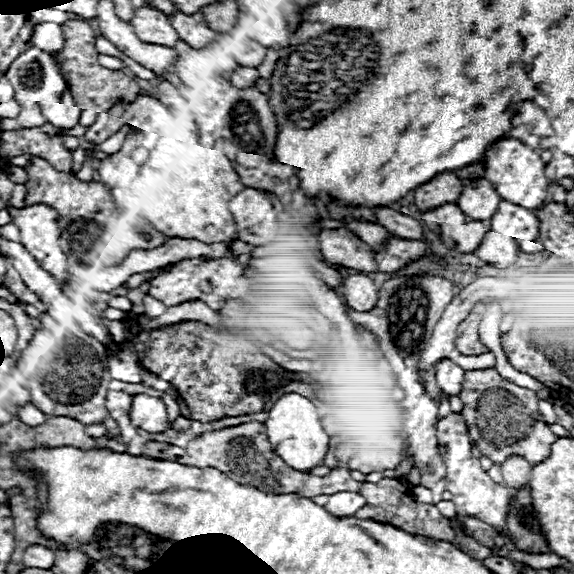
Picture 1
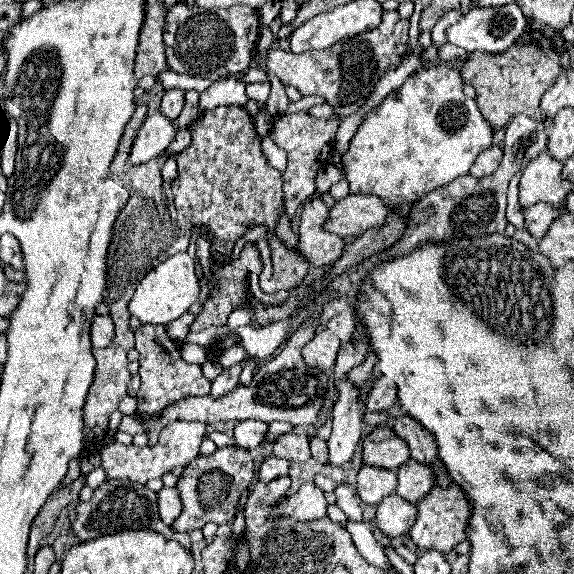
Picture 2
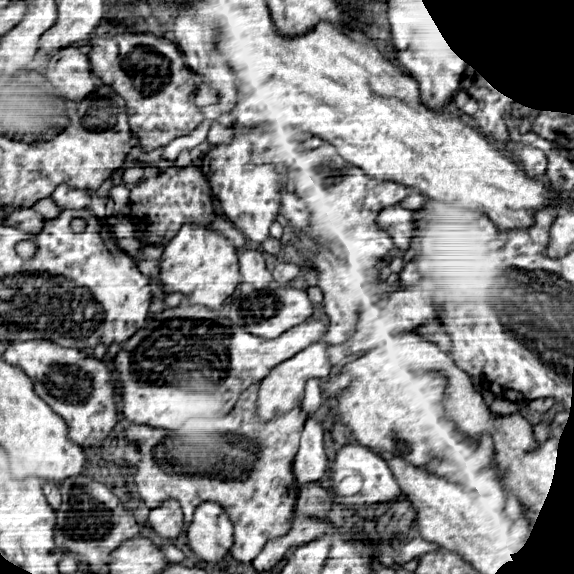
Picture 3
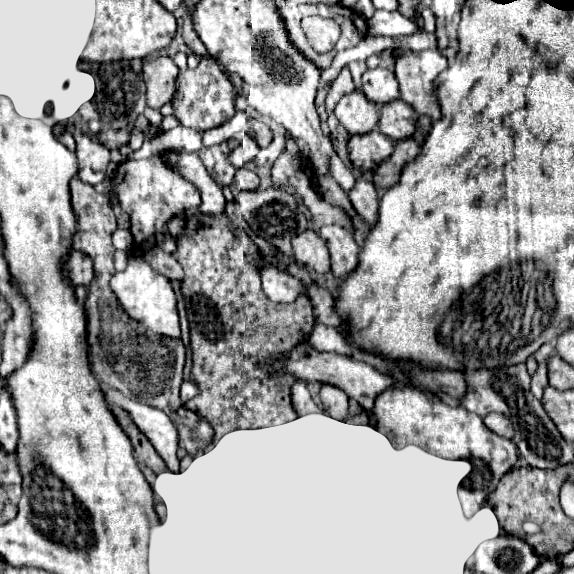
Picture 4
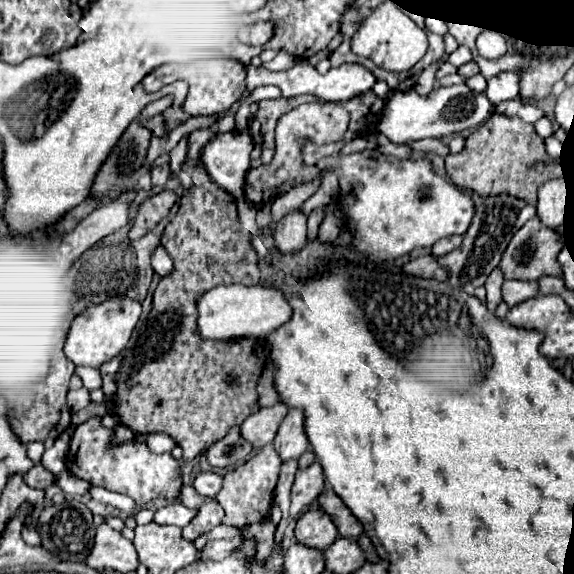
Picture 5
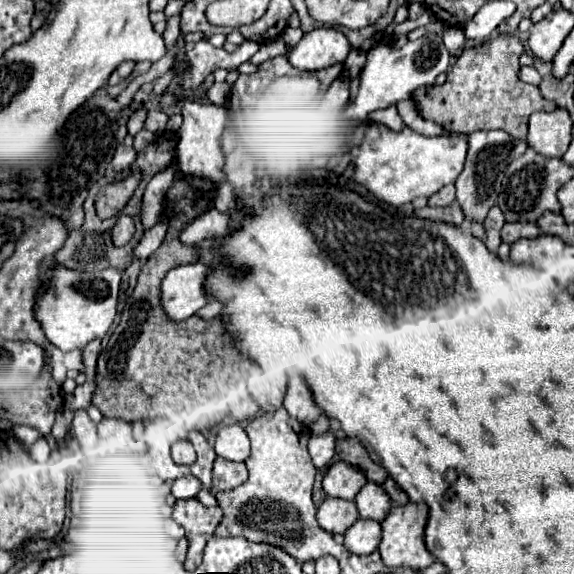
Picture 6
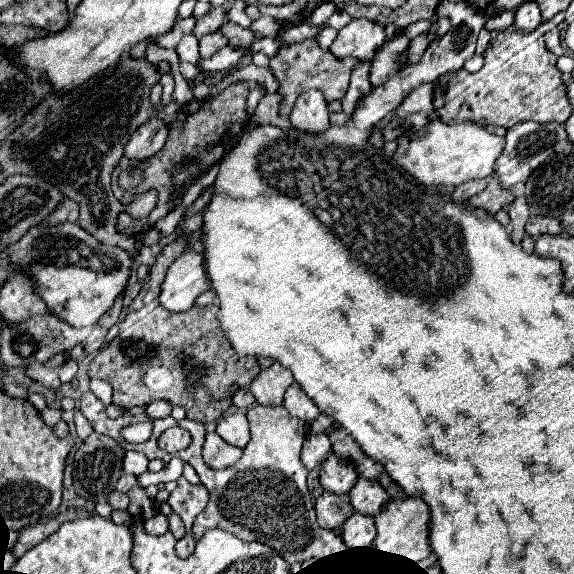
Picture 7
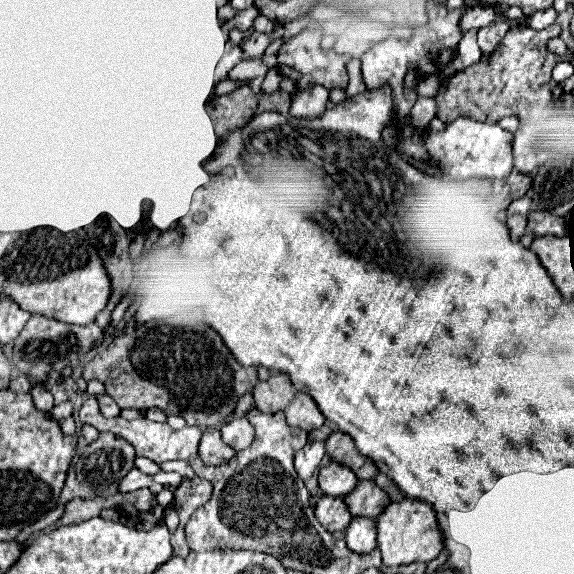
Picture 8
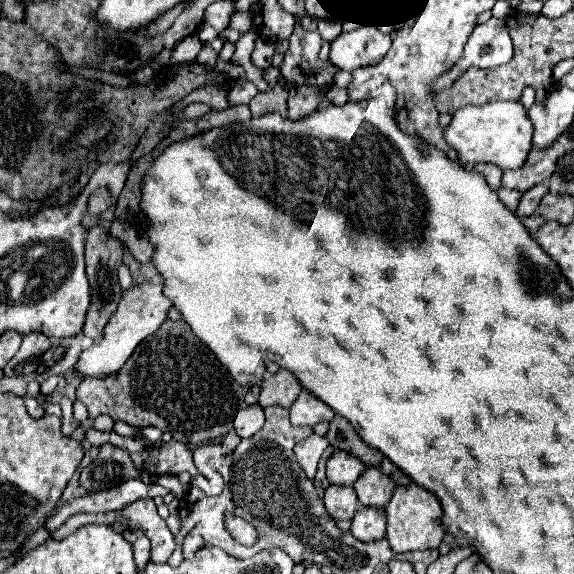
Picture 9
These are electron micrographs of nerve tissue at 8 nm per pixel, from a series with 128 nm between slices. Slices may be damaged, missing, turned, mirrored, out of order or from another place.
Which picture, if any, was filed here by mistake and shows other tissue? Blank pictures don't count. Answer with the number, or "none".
3

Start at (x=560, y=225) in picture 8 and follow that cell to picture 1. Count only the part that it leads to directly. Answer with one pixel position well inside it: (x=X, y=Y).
(x=246, y=51)

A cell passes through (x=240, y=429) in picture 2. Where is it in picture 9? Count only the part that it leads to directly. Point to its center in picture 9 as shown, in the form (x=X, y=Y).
(x=248, y=421)

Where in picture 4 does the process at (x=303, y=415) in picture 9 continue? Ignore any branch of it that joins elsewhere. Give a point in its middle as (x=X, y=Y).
(x=344, y=250)

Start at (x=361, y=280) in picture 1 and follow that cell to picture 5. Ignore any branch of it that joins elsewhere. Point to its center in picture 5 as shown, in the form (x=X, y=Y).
(x=261, y=428)

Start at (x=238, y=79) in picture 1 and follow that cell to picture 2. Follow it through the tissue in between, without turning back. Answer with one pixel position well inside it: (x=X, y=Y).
(x=515, y=215)

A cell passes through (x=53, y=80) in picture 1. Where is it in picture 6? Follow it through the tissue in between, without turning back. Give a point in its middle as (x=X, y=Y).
(x=392, y=75)

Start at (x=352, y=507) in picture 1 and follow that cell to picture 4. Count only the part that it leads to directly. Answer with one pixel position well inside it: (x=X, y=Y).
(x=80, y=266)

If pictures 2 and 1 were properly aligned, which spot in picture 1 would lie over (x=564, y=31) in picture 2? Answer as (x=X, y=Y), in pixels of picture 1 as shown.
(x=42, y=20)

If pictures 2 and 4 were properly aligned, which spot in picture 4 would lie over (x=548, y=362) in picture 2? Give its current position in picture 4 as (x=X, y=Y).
(x=558, y=223)

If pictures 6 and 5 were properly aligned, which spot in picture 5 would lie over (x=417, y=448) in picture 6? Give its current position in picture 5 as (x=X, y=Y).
(x=395, y=511)

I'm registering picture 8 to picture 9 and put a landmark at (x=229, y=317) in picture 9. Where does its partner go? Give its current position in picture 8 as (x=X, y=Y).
(x=234, y=304)

